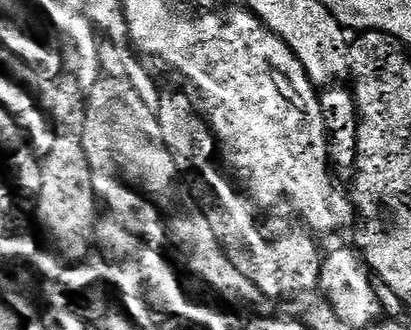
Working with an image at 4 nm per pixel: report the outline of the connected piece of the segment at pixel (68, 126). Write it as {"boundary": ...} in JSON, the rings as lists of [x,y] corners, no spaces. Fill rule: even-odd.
{"boundary":[[[69,76],[61,84],[50,109],[51,120],[56,125],[56,139],[54,148],[42,160],[42,192],[36,199],[34,211],[34,218],[40,221],[53,248],[65,254],[68,260],[84,260],[89,257],[88,249],[93,249],[98,221],[98,199],[84,143],[87,111],[86,94],[81,83]]]}

